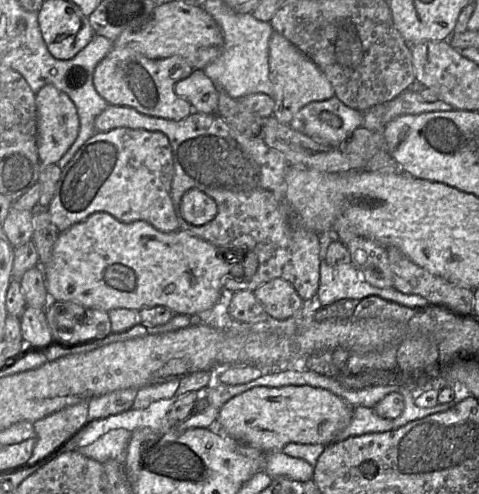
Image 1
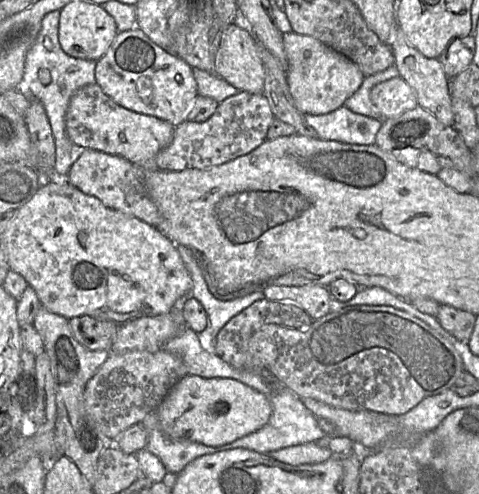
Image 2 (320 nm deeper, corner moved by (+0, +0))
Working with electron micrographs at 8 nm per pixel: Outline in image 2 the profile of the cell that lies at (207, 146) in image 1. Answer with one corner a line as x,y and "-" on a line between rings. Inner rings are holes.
95,83
82,87
71,97
66,112
66,132
76,147
118,155
149,171
158,169
156,156
171,144
175,127
119,106

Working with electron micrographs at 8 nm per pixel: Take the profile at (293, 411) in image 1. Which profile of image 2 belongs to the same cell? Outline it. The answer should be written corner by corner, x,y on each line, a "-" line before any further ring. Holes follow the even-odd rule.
186,375
171,388
156,414
167,438
215,447
262,428
271,417
272,405
264,394
237,380

